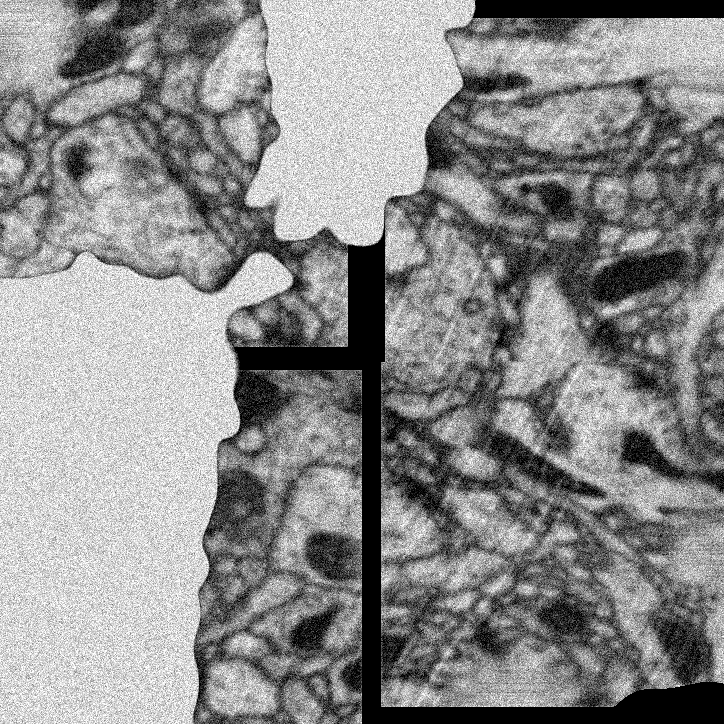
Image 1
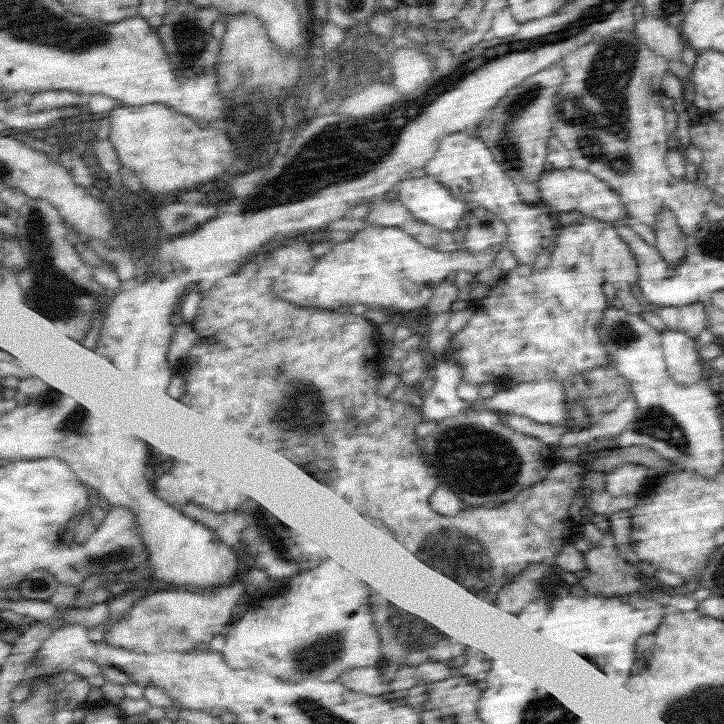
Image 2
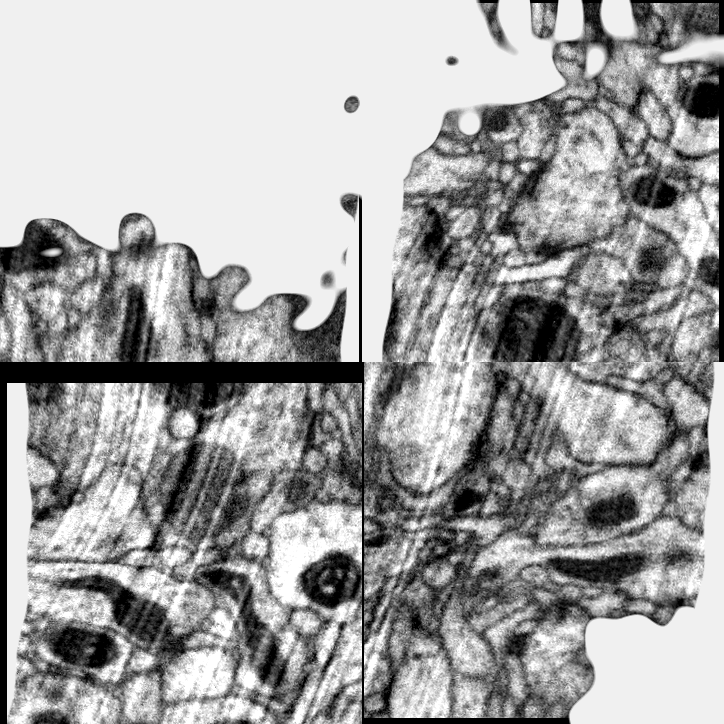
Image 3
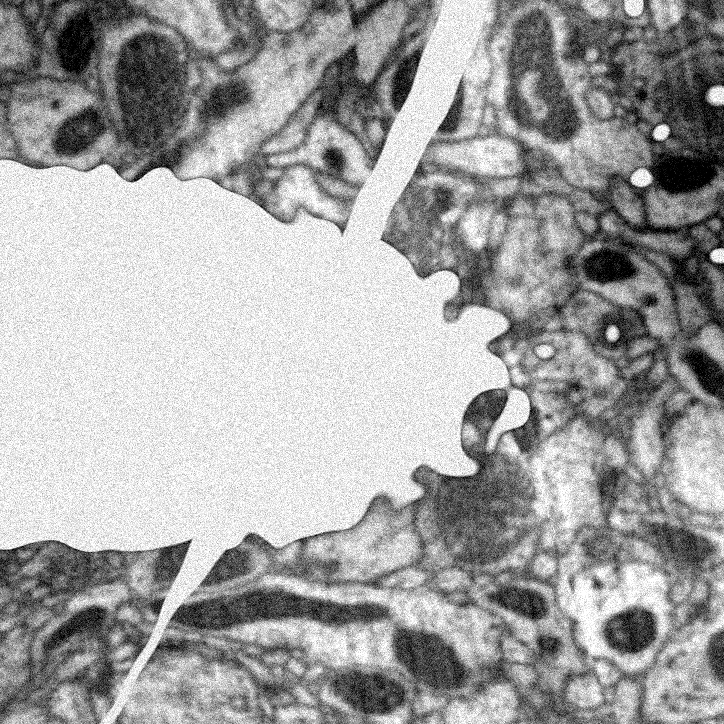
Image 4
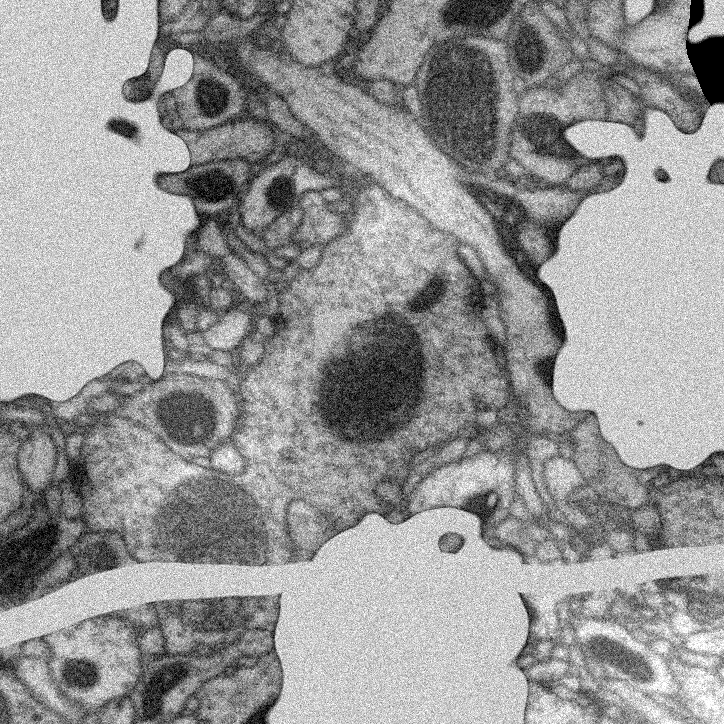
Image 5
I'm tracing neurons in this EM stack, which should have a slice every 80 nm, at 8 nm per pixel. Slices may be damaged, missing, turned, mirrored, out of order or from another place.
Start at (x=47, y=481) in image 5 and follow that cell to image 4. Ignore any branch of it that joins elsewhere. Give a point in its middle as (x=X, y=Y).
(x=646, y=446)

